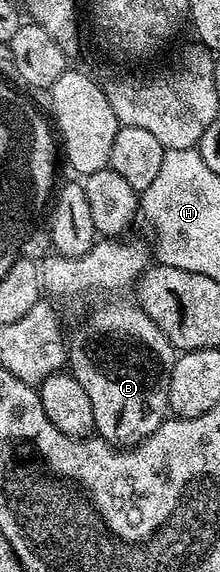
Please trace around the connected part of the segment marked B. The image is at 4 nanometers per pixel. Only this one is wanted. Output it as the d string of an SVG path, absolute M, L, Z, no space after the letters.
M128 240L97 241L96 245L90 248L90 252L86 252L77 258L62 258L59 256L45 257L40 271L43 293L58 307L59 313L62 315L63 325L66 327L67 369L76 377L78 384L82 384L86 396L90 396L90 408L94 408L95 433L103 442L107 442L108 445L117 448L131 448L140 442L145 442L145 440L166 421L166 415L169 413L168 389L170 388L171 370L174 368L178 357L177 350L170 344L170 340L164 335L162 328L158 328L158 324L154 324L154 320L150 320L148 313L141 308L139 301L133 297L134 287L136 283L139 282L140 275L143 274L150 265L149 247L144 247L140 242L124 241Z

